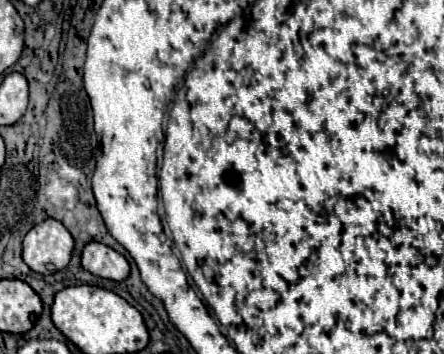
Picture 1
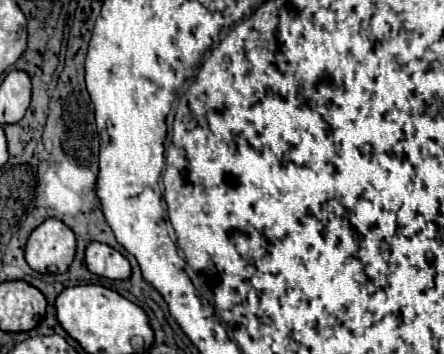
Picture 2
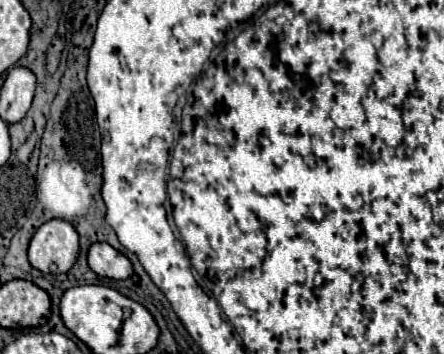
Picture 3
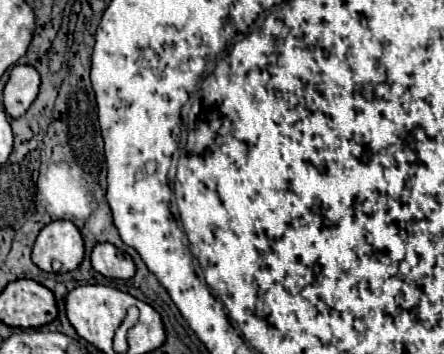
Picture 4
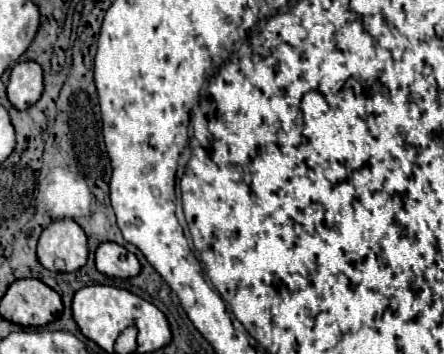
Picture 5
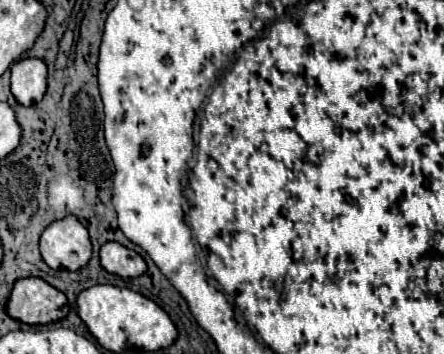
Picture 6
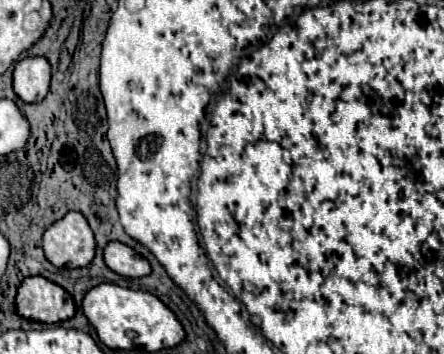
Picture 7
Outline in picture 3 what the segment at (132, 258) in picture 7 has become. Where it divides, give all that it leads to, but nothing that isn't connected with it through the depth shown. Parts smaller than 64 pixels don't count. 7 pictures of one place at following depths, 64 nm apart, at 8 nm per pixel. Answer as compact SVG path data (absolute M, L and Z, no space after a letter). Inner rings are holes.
M96 242L90 246L88 264L96 274L106 278L124 280L132 276L132 262L124 254L120 254L116 248L104 242Z

